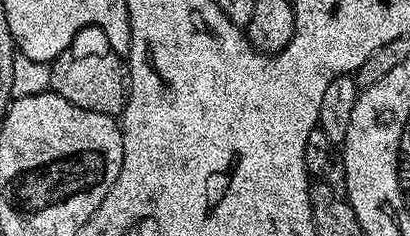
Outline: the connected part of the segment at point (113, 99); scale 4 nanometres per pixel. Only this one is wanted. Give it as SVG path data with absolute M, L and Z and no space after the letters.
M101 27L82 28L74 37L74 41L70 41L70 45L66 45L66 49L62 49L62 53L58 53L56 58L52 60L50 68L51 90L66 97L66 101L70 101L70 105L78 105L78 109L90 109L94 113L113 117L123 115L124 106L128 100L129 78L126 63L116 52L114 45L110 45L110 37L106 37L106 33Z

